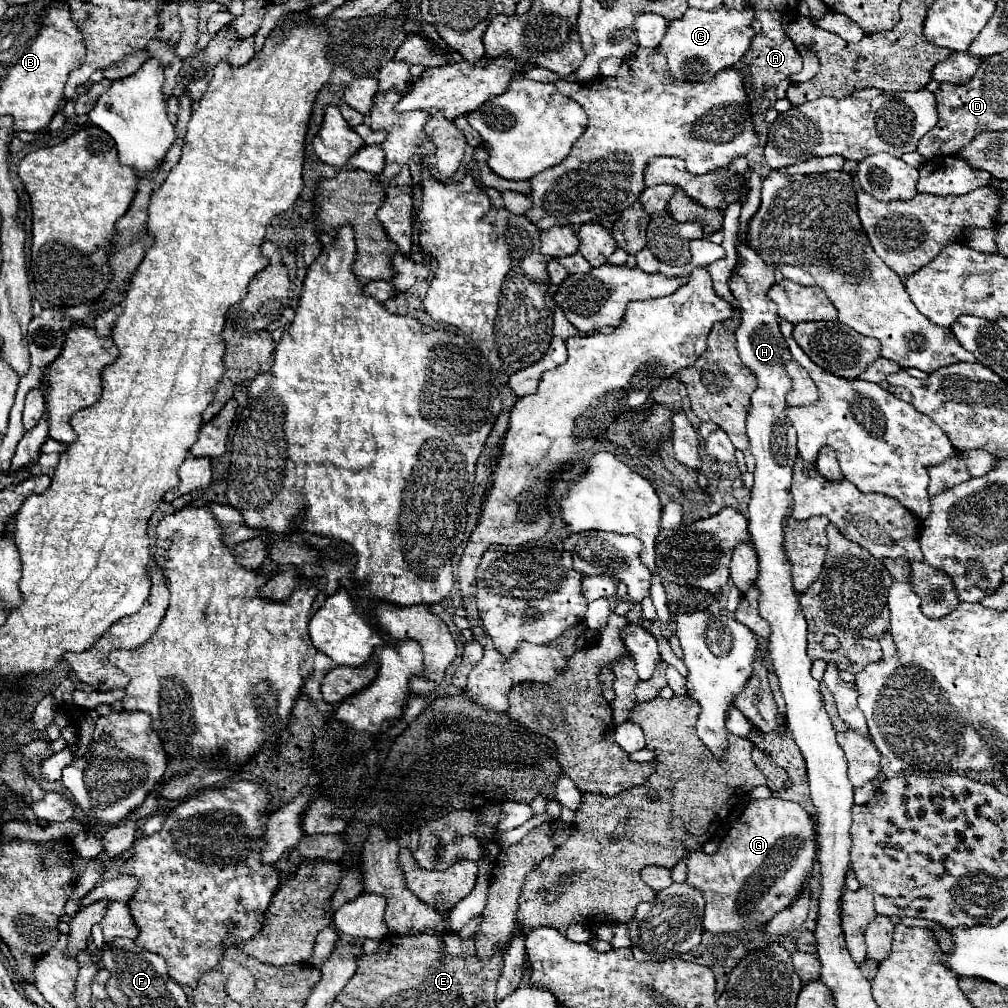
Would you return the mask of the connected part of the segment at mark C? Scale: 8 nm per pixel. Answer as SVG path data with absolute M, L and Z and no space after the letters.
M689 7L679 21L669 23L665 37L657 47L657 53L661 53L667 59L667 71L673 79L687 83L707 83L719 71L733 67L745 55L755 35L751 23L753 13L749 9L733 11L721 7L715 11L703 11Z

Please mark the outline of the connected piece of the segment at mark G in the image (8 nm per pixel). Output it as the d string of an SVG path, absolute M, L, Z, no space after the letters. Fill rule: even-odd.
M769 797L753 799L739 821L727 831L713 855L693 853L687 863L687 883L701 889L705 897L703 927L711 933L753 931L767 925L779 911L787 909L803 893L807 879L813 877L817 865L817 833L811 815L793 801Z

